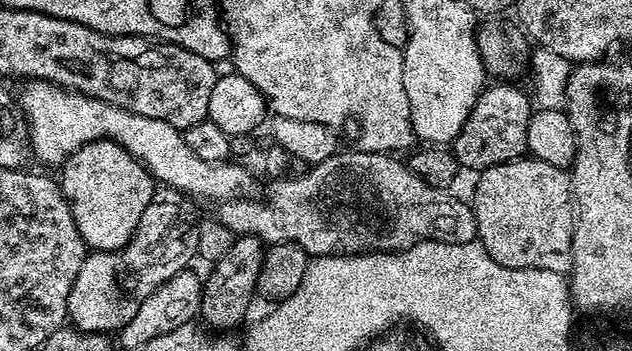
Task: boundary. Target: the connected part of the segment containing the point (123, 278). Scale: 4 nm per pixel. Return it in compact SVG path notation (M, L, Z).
M154 199L152 204L143 210L135 234L125 243L119 252L90 251L79 270L79 278L73 283L73 297L69 299L69 320L72 327L79 332L120 333L122 328L139 314L139 306L149 295L175 274L186 271L197 256L199 246L198 217L193 217L181 204L173 200Z

